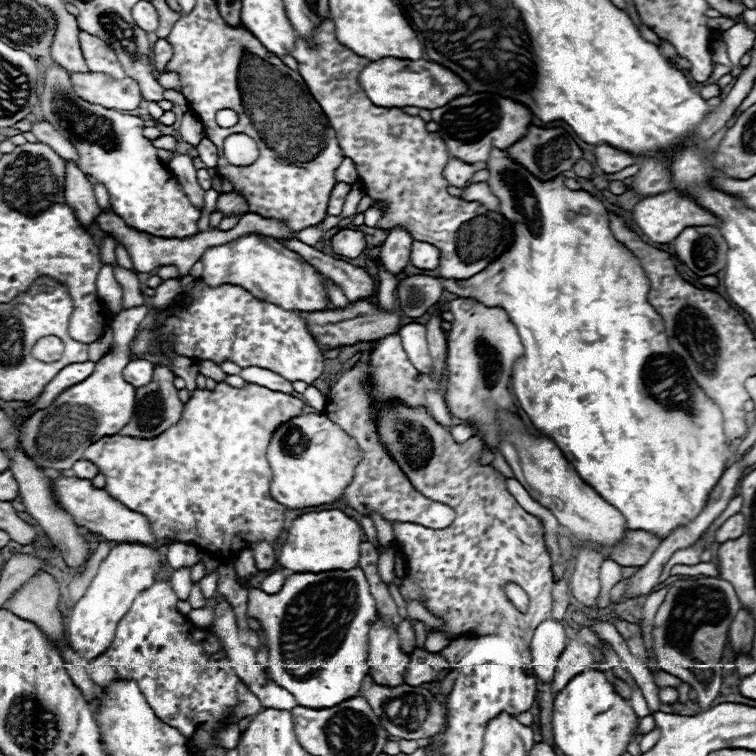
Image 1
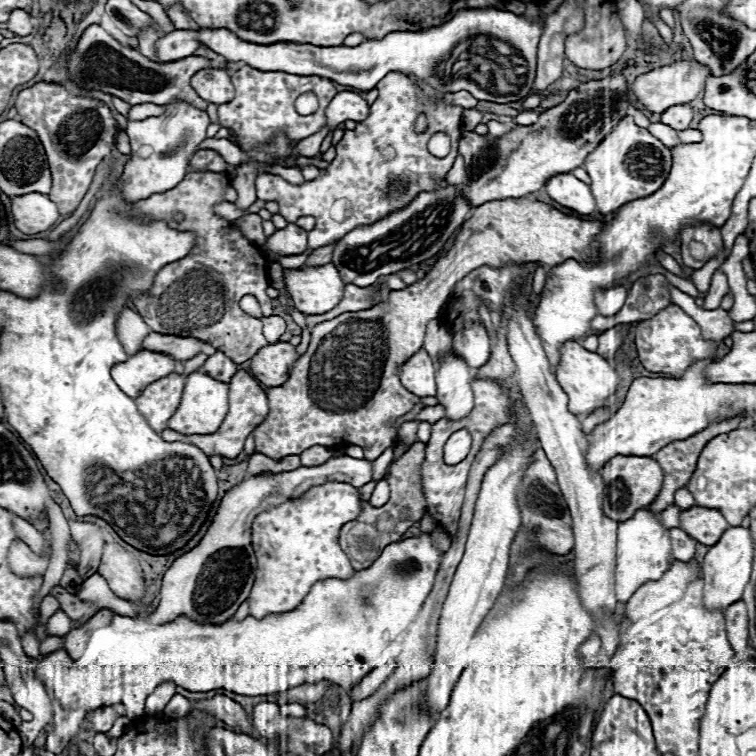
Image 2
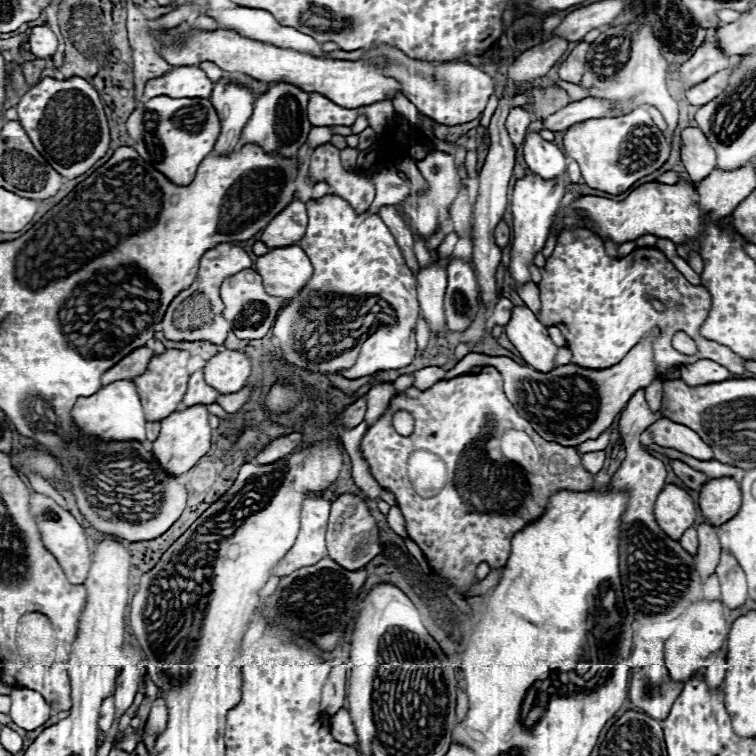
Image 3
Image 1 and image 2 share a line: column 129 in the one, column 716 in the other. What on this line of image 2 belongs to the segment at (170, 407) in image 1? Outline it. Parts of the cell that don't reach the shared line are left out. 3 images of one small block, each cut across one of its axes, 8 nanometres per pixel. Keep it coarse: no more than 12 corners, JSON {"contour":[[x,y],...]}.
{"contour":[[742,418],[710,424],[692,438],[672,442],[652,458],[666,472],[648,510],[674,504],[688,484],[702,448],[718,434],[736,430]]}

